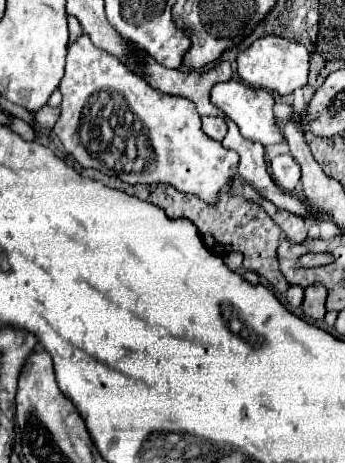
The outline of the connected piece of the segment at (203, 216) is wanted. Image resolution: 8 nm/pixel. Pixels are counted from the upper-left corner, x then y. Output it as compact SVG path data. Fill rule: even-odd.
M83 170L83 176L101 180L105 186L123 190L127 194L133 194L141 200L147 200L159 208L163 208L167 212L169 218L189 218L201 232L201 238L205 242L205 246L217 254L217 256L225 256L233 250L243 252L245 260L243 260L243 268L257 272L259 276L263 276L277 292L285 294L289 284L285 280L285 276L279 272L279 264L277 264L277 246L279 246L279 238L281 238L281 228L271 220L271 216L257 204L247 202L243 196L235 196L231 192L221 192L215 204L207 204L205 200L193 196L193 194L185 194L175 190L173 186L167 184L125 184L119 178L111 178L99 170Z

